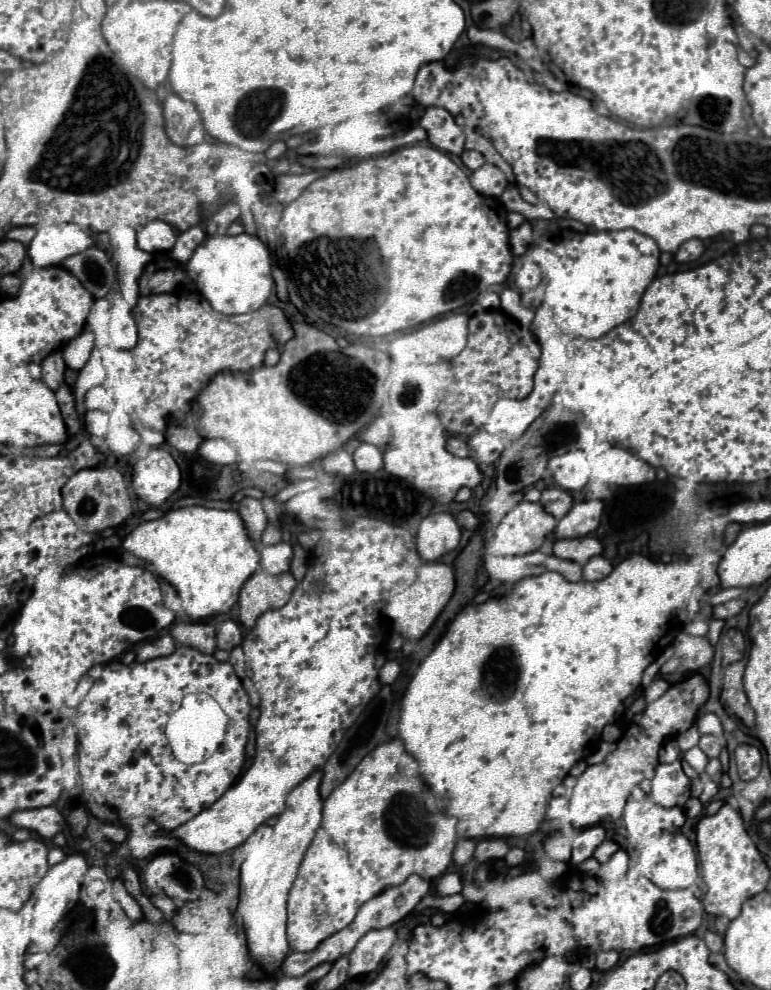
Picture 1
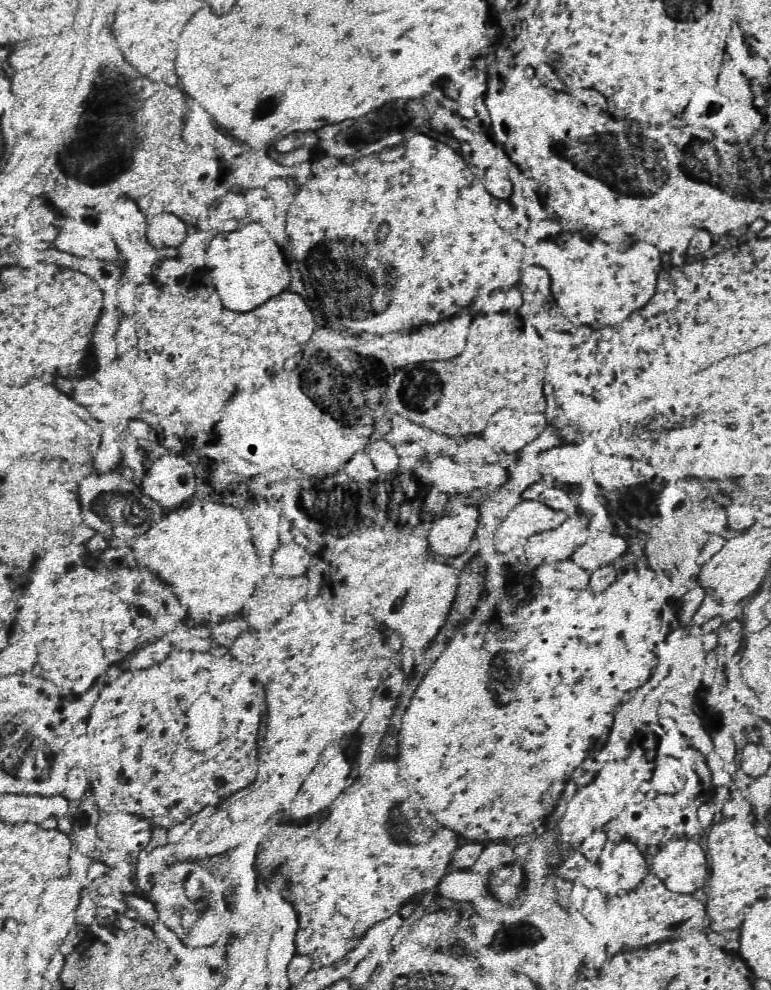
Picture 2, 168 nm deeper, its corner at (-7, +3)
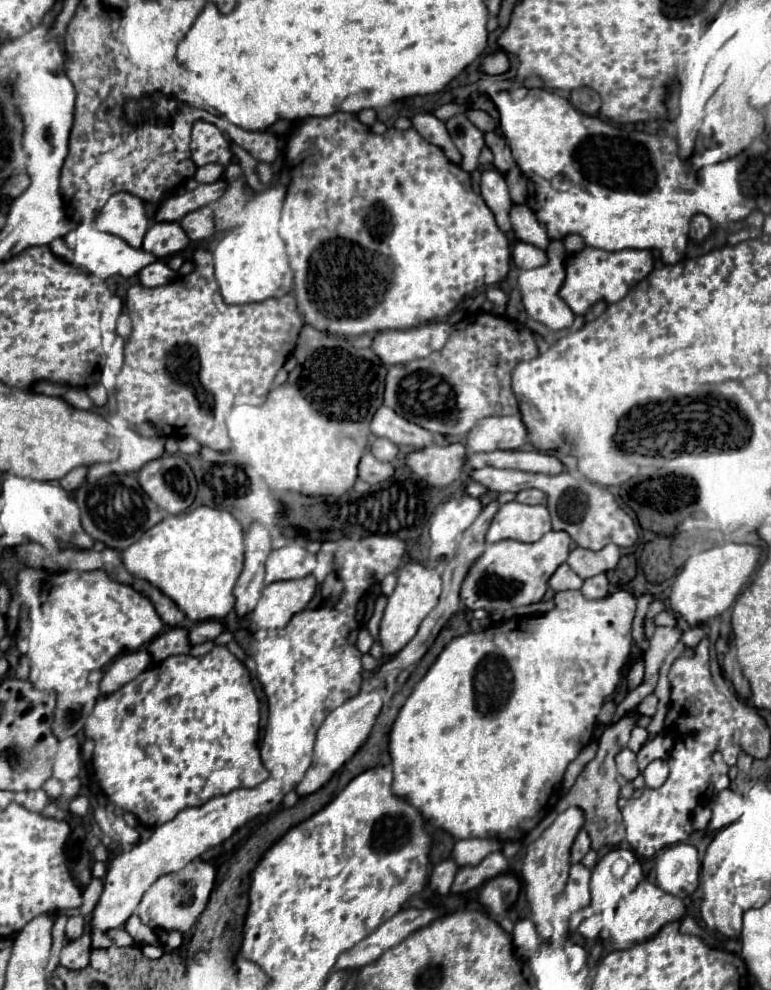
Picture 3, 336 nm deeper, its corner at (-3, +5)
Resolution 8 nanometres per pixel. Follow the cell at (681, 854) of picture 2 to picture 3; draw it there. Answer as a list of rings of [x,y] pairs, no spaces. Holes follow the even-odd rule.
[[[687,843],[671,845],[661,851],[655,867],[657,885],[681,899],[689,897],[699,885],[701,861],[697,849]]]

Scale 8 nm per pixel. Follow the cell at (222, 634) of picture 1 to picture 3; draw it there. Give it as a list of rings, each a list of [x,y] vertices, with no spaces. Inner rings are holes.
[[[203,621],[197,623],[193,629],[189,629],[189,645],[199,645],[205,641],[213,641],[223,633],[223,625],[219,621]]]

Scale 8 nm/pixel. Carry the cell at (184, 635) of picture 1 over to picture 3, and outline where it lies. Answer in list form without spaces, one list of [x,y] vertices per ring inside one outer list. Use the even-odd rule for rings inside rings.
[[[173,627],[165,633],[161,633],[157,639],[153,639],[145,651],[149,651],[149,655],[153,655],[155,663],[165,661],[169,655],[183,655],[189,653],[189,641],[187,641],[187,631]]]

